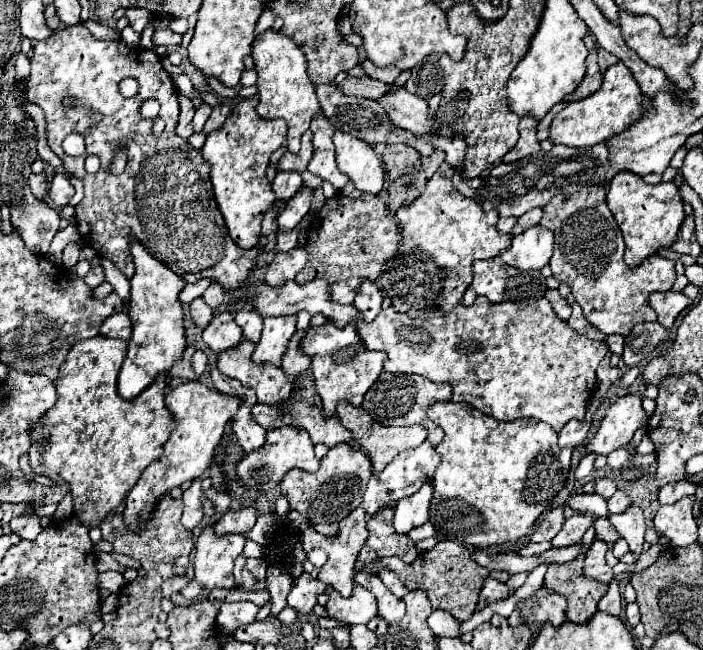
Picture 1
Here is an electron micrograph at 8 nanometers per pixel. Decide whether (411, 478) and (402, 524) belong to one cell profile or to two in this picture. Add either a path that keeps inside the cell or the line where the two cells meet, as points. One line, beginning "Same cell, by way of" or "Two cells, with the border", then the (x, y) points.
Two cells, with the border (393, 508), (395, 508), (398, 501), (414, 495), (416, 491), (420, 490), (422, 485), (426, 483), (432, 484)

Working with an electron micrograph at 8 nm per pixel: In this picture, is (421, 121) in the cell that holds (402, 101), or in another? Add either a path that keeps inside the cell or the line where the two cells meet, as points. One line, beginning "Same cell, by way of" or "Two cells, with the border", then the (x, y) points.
Same cell, by way of (411, 111)

